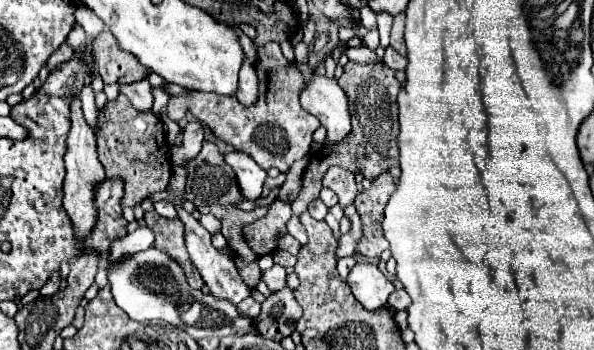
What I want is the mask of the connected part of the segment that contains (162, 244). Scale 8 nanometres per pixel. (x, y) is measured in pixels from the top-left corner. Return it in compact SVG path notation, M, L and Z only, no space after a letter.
M156 211L146 213L144 221L156 235L156 241L152 247L166 251L166 255L170 255L184 269L186 281L192 289L202 289L204 281L202 281L200 273L196 271L196 267L188 261L190 257L188 257L188 251L184 247L184 225L182 225L182 221L178 217L176 219L164 219Z

